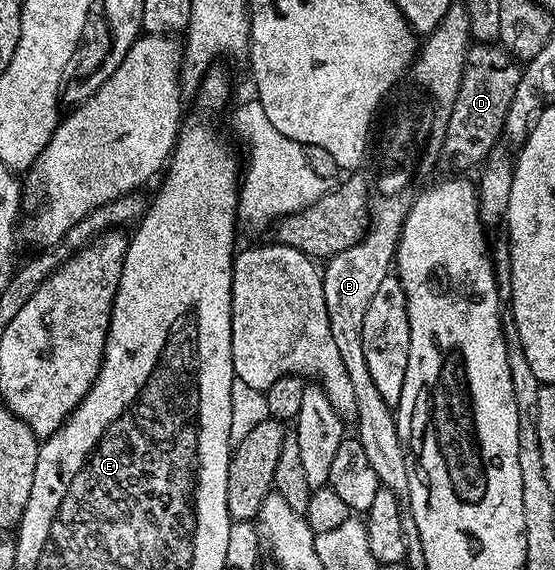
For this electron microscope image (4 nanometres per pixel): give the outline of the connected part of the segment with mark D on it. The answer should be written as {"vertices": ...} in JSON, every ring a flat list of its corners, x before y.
{"vertices":[[477,42,470,47,446,130,445,151,453,152,454,160,461,167,476,167,502,139,507,110,519,85,522,69,522,65,500,43]]}

